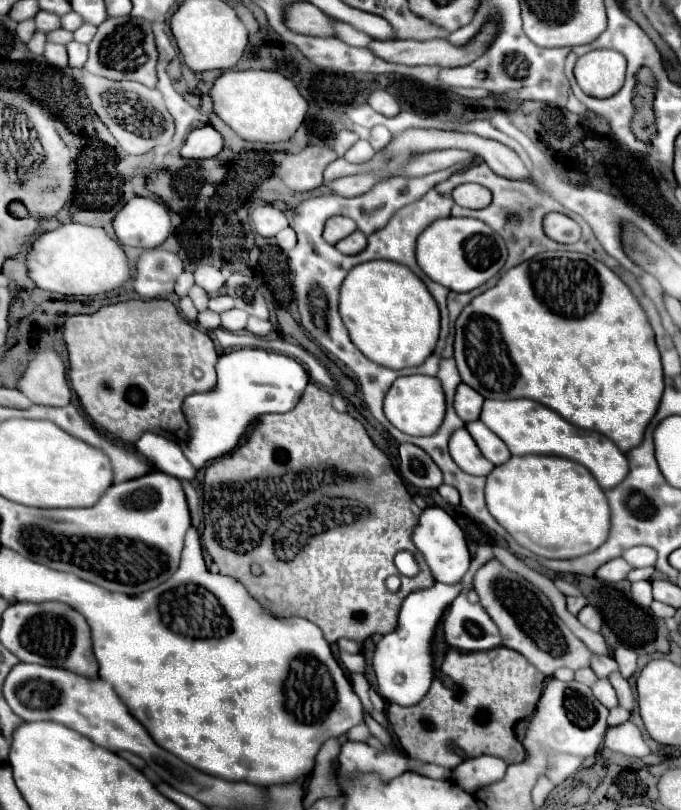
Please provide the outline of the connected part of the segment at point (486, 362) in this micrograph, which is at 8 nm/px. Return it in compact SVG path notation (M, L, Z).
M542 252L532 260L522 262L516 268L510 268L494 288L486 290L484 294L476 296L458 316L456 320L456 340L454 340L454 358L462 376L462 382L472 386L476 392L480 392L484 398L532 398L554 412L558 412L562 418L566 418L570 424L576 424L586 430L596 430L604 432L622 452L630 452L644 440L646 426L658 412L658 404L664 392L664 374L662 374L662 362L660 362L660 352L654 342L654 332L652 326L636 300L636 296L630 292L630 288L600 260L580 254L580 252Z

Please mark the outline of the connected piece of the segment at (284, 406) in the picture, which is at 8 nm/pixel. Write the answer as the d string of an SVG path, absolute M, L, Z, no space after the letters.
M256 348L222 354L216 370L216 388L210 392L190 394L182 406L184 416L190 424L190 440L182 446L184 454L188 456L188 460L192 460L192 464L196 464L196 468L202 468L206 462L234 450L246 428L258 416L266 412L292 410L298 404L306 384L310 382L306 370L294 358Z

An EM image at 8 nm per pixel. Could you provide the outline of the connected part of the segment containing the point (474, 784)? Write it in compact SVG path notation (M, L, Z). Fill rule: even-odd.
M483 755L462 762L453 770L452 778L466 792L476 792L486 784L504 778L506 769L502 758Z

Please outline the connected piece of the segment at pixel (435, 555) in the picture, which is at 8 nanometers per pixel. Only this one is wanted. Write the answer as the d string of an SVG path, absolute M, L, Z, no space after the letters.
M430 506L422 512L414 530L414 544L424 554L434 578L442 584L458 584L470 566L470 554L460 526L438 506Z

